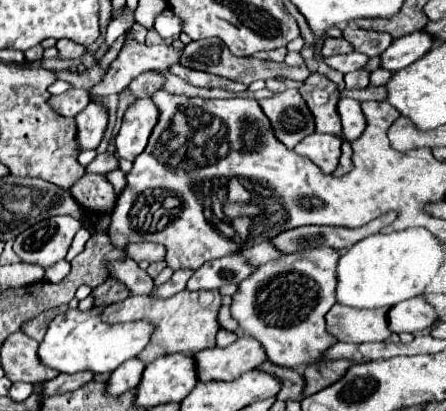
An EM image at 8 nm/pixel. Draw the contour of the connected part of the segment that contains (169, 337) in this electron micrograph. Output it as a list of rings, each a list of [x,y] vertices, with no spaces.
[[[187,289],[179,291],[169,299],[157,299],[155,295],[129,295],[125,301],[109,305],[103,313],[103,319],[107,323],[125,323],[125,321],[137,321],[137,319],[147,319],[155,323],[153,339],[143,349],[143,353],[139,353],[139,359],[147,365],[161,355],[169,355],[177,351],[191,355],[191,351],[203,351],[203,349],[215,347],[215,335],[219,331],[217,313],[221,307],[221,295],[217,291],[213,291],[213,295],[215,299],[211,305],[201,305],[199,293],[187,291]]]

